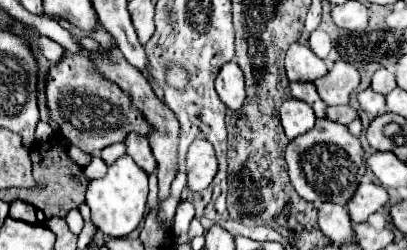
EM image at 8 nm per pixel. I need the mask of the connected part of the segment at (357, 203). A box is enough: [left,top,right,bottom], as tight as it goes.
[348,182,388,222]

